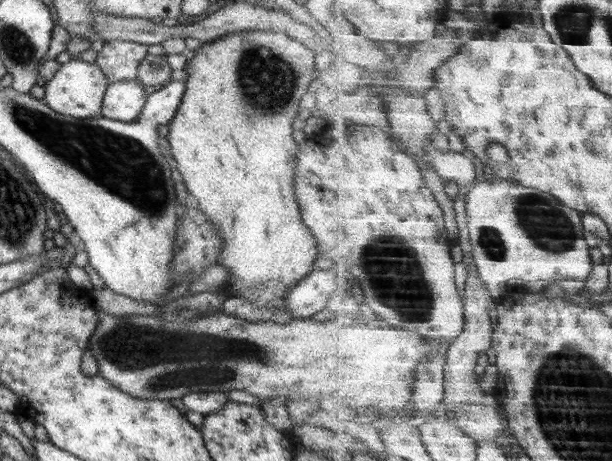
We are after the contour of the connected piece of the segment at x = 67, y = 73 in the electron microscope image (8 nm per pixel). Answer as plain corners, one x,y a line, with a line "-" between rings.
70,59
67,63
60,65
57,73
45,83
45,94
41,101
49,106
55,113
71,115
77,119
87,117
99,117
101,112
102,97
108,82
101,70
78,59

